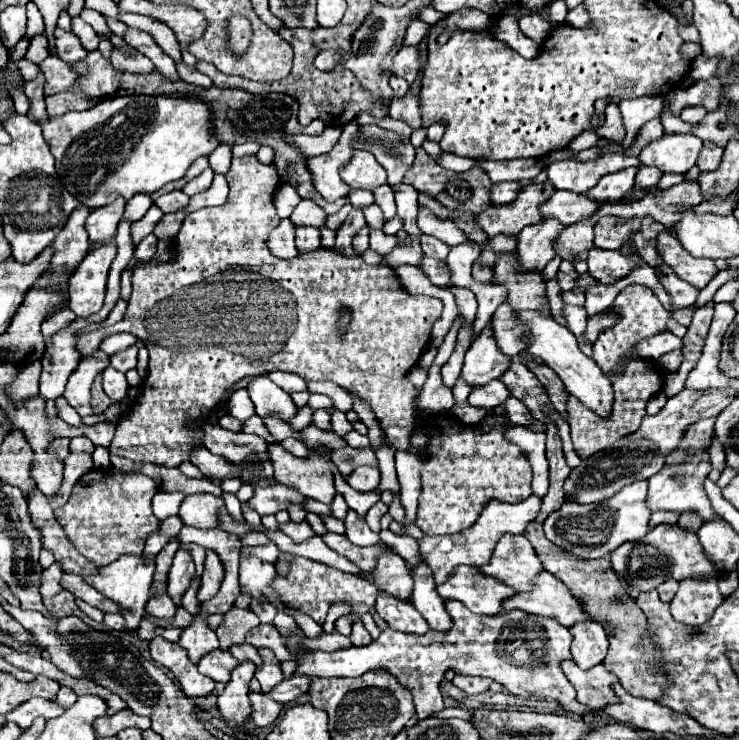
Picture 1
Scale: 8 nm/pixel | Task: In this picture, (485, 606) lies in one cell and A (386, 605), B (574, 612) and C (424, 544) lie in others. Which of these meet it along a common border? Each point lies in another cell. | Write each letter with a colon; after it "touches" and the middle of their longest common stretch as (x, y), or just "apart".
A: apart
B: touches (506, 598)
C: touches (453, 570)

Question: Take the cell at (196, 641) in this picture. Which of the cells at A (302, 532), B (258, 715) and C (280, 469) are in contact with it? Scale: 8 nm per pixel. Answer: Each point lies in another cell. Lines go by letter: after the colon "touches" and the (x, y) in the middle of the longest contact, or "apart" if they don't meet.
A: apart
B: apart
C: apart

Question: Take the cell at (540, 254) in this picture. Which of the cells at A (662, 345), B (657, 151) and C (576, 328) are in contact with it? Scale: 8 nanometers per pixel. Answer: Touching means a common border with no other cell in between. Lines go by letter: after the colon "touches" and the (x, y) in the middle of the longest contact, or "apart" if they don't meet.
A: apart
B: apart
C: apart

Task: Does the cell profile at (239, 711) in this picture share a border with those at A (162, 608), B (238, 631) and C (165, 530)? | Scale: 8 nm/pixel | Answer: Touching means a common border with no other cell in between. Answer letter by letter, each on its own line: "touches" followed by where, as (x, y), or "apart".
A: apart
B: apart
C: apart

